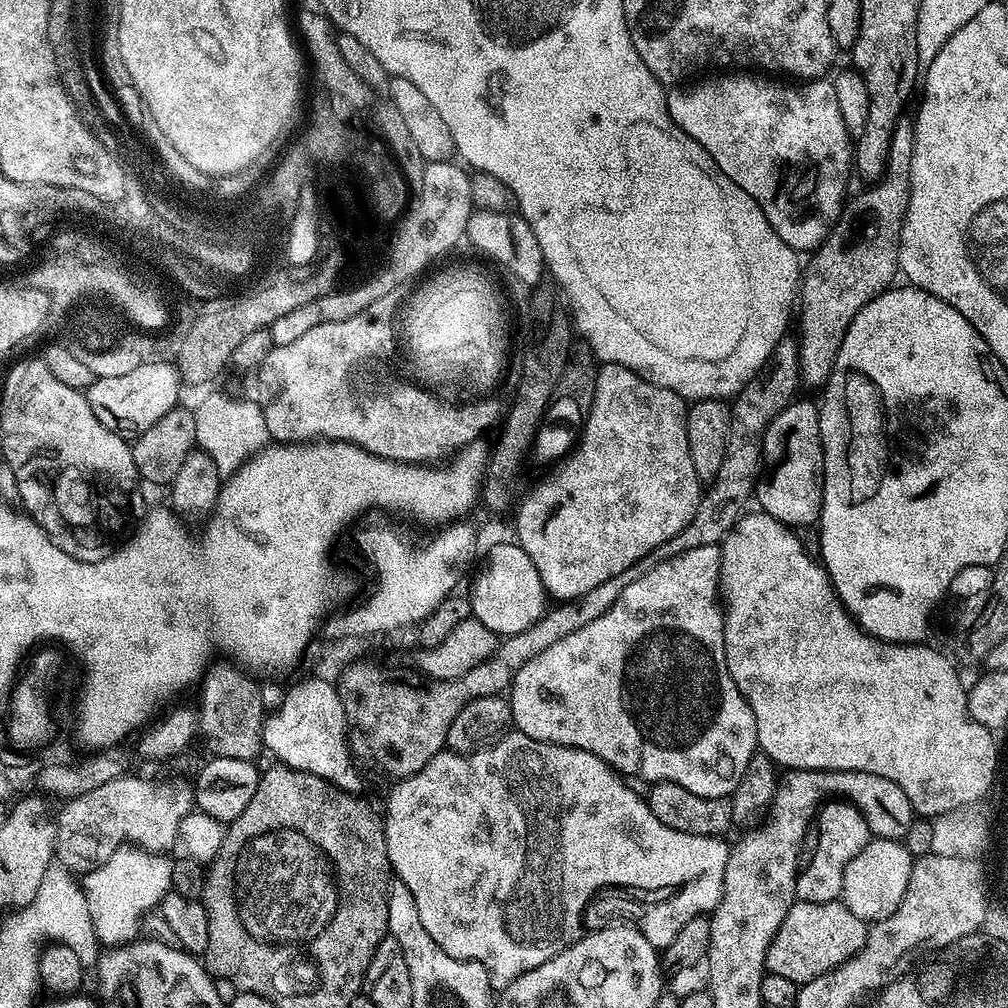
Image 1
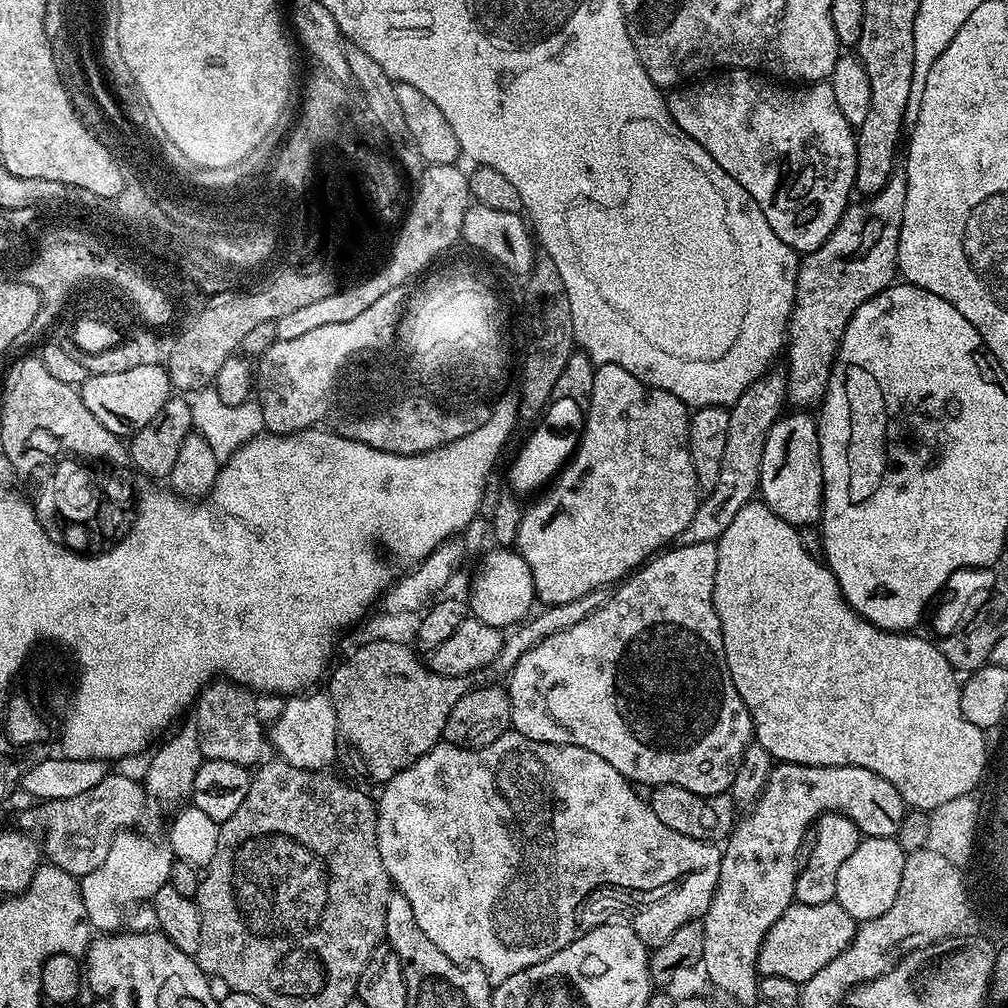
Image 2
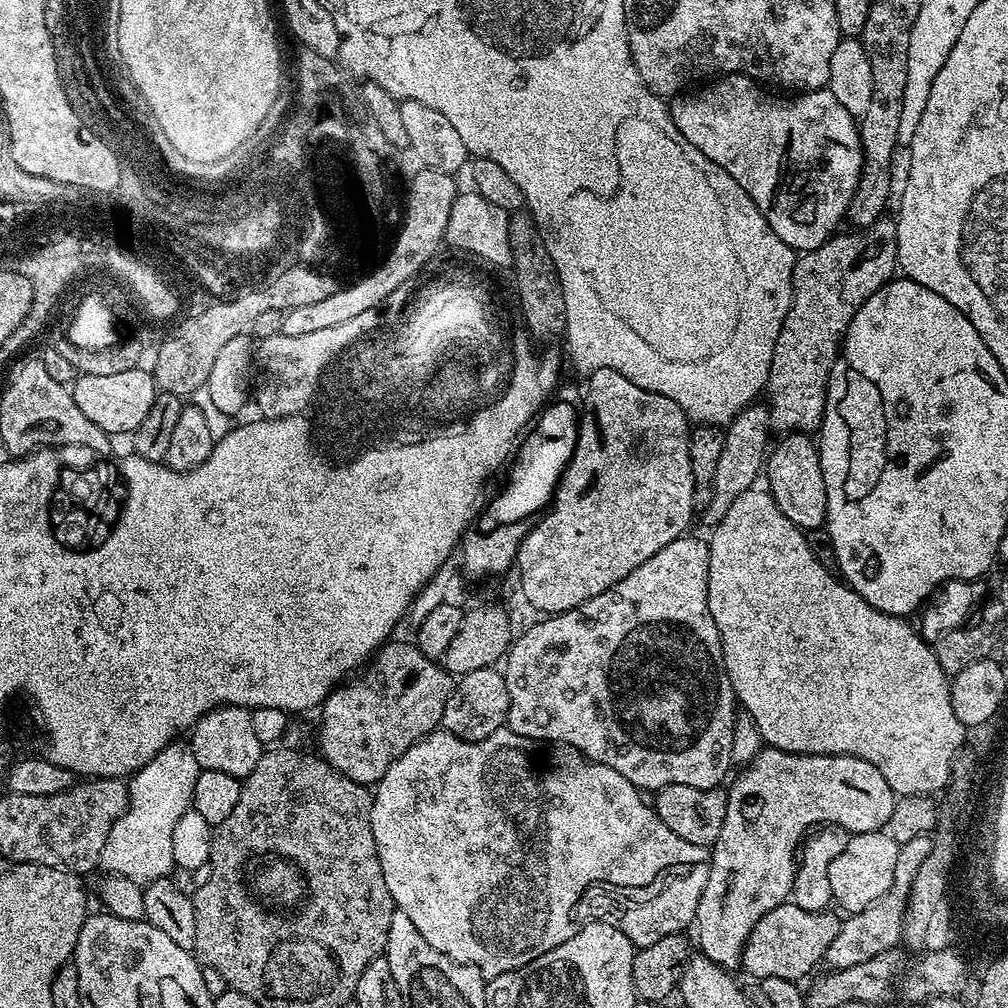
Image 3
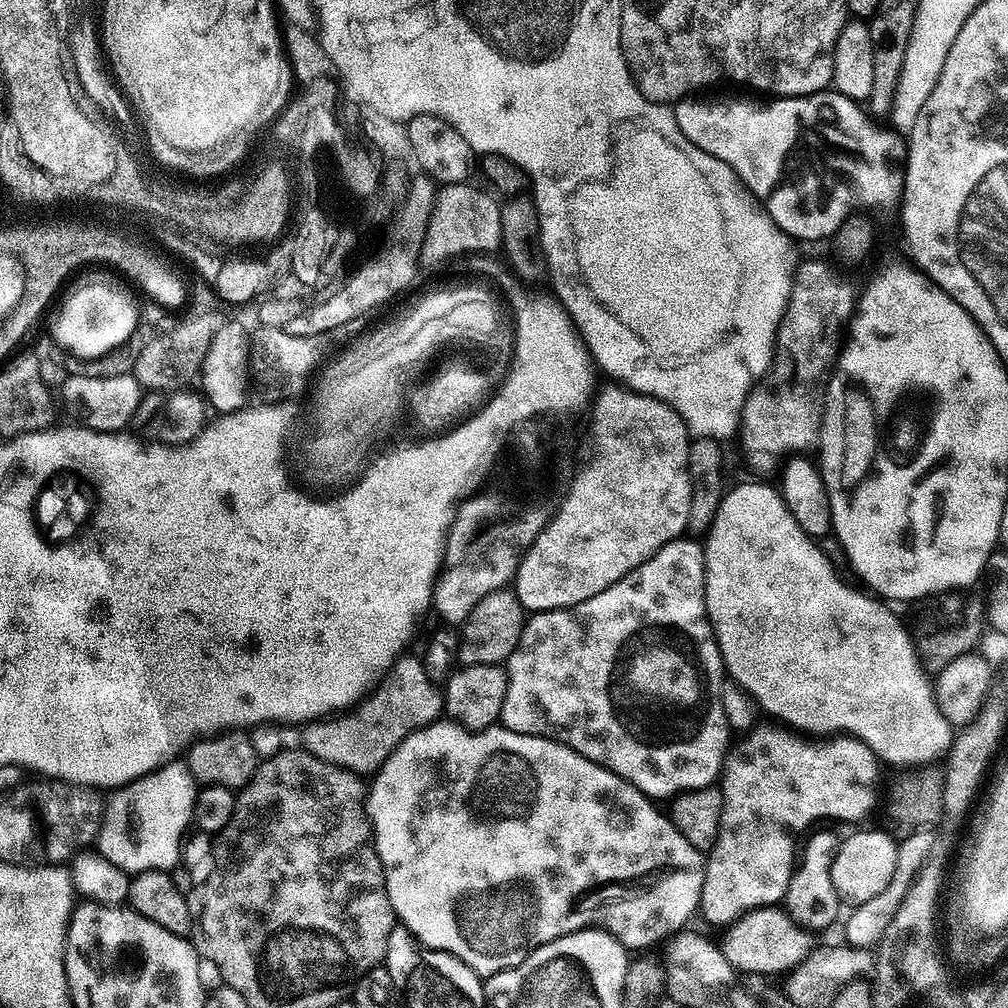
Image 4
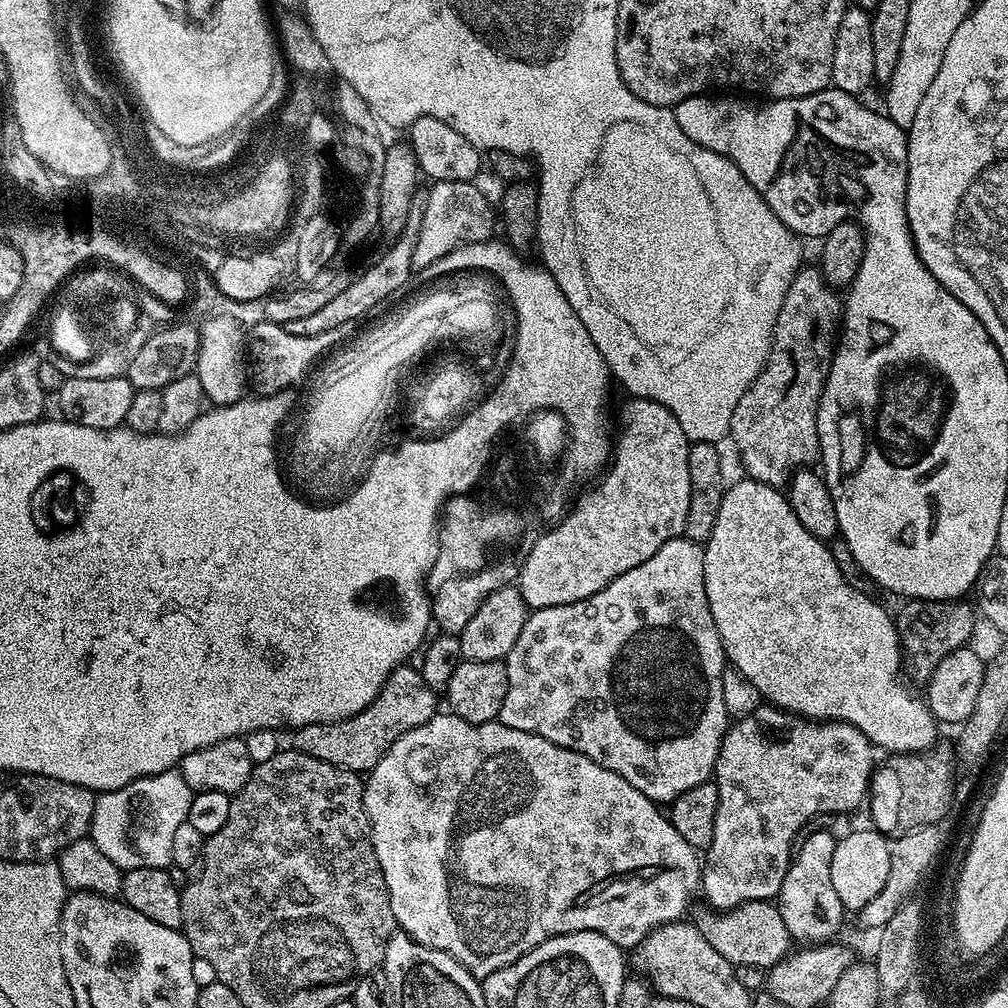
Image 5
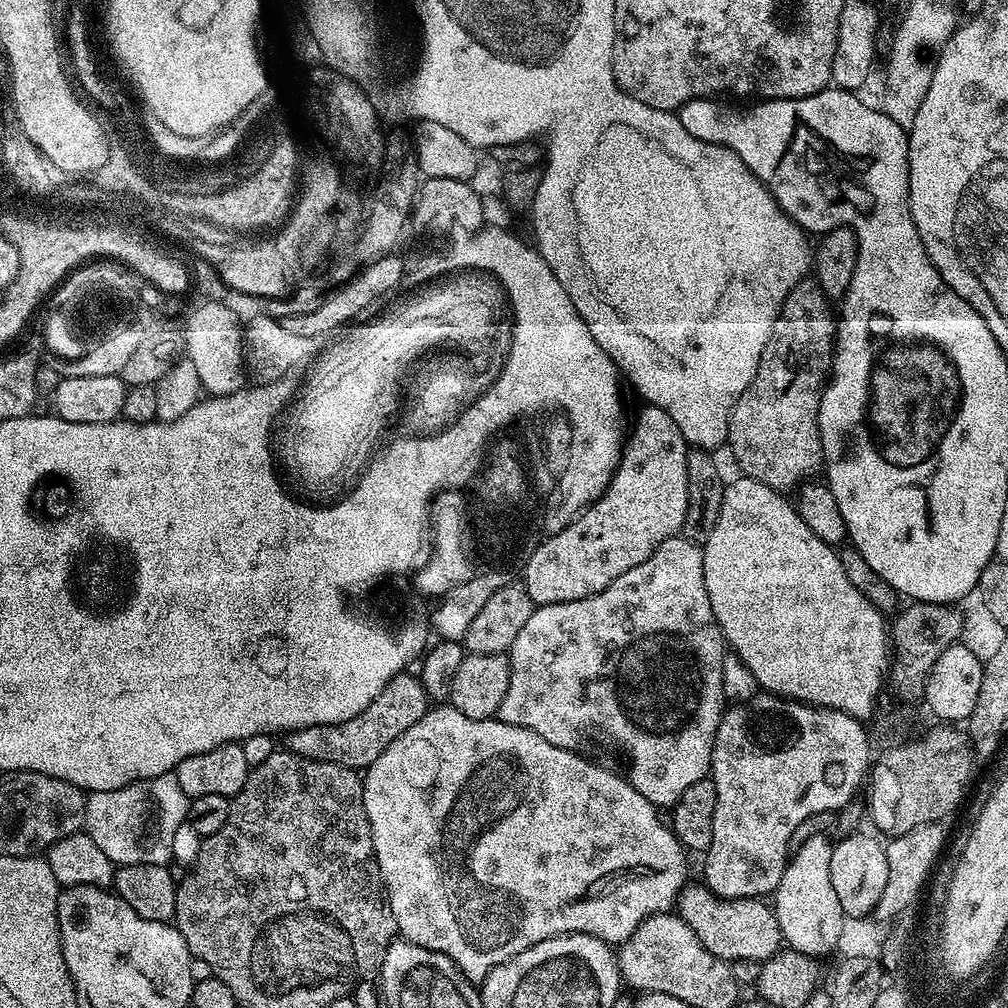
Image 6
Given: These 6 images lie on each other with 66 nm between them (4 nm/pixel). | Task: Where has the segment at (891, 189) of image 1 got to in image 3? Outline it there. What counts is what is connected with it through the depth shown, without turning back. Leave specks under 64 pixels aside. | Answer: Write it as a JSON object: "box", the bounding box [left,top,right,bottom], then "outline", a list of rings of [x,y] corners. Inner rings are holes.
{"box":[766,218,897,434],"outline":[[[892,218],[878,219],[863,231],[848,230],[845,236],[832,236],[825,244],[797,255],[792,304],[778,331],[766,385],[773,429],[781,428],[784,434],[819,429],[828,379],[856,309],[893,279],[897,268],[896,222]]]}

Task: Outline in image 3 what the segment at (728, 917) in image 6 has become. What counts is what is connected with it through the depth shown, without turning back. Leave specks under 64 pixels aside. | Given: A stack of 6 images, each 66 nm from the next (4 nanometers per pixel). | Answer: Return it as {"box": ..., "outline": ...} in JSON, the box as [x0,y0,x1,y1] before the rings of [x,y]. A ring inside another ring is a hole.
{"box":[743,902,841,982],"outline":[[[791,902],[779,904],[752,927],[752,933],[744,947],[743,971],[748,971],[749,977],[761,982],[800,982],[803,976],[811,977],[817,971],[816,963],[819,965],[826,950],[830,950],[830,942],[838,938],[841,923],[841,917],[836,917],[832,910],[807,912]]]}

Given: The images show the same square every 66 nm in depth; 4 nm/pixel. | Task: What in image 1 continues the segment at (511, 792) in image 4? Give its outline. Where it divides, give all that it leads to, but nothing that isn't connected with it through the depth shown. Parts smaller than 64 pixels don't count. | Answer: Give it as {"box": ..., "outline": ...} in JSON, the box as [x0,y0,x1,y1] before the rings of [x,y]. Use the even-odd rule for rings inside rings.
{"box":[382,730,730,990],"outline":[[[512,730],[500,737],[495,744],[477,752],[461,754],[443,751],[418,774],[408,776],[404,780],[395,781],[391,786],[392,793],[388,796],[388,809],[382,812],[386,850],[391,871],[401,880],[403,887],[414,894],[414,906],[418,906],[418,918],[422,918],[422,926],[426,926],[426,934],[459,960],[482,962],[486,966],[488,980],[493,989],[503,990],[510,986],[522,974],[534,970],[534,966],[542,966],[554,954],[570,947],[575,940],[580,939],[580,908],[584,908],[584,900],[588,900],[588,892],[599,884],[637,884],[642,890],[652,888],[652,896],[657,904],[652,904],[652,912],[648,920],[649,932],[645,938],[658,950],[663,950],[678,938],[678,930],[690,922],[690,918],[715,912],[720,905],[724,893],[724,875],[730,844],[727,839],[719,836],[699,836],[698,834],[682,834],[682,830],[670,830],[670,826],[662,826],[658,818],[650,810],[647,799],[640,796],[632,788],[623,784],[625,781],[618,775],[616,769],[602,762],[594,754],[577,748],[567,748],[557,744],[538,742],[526,734]]]}

